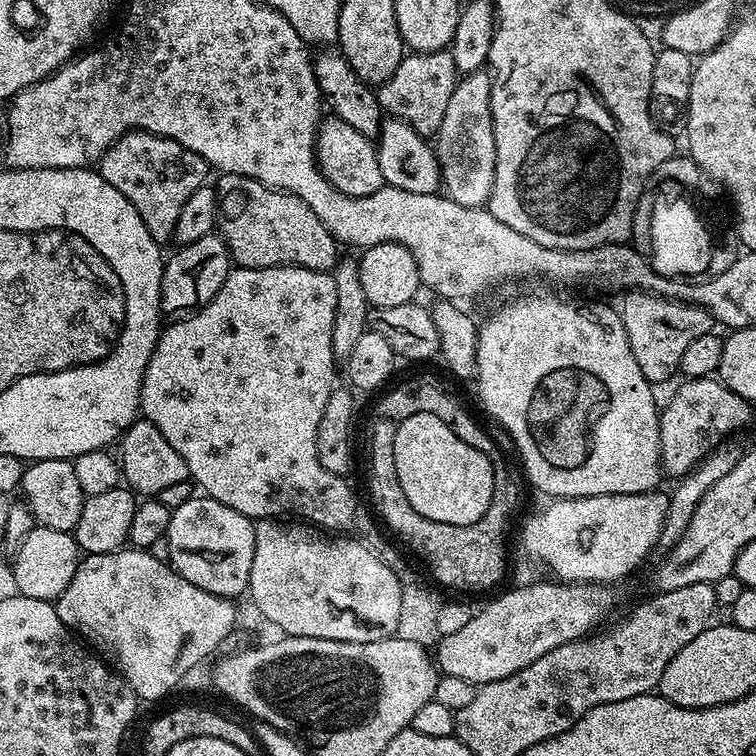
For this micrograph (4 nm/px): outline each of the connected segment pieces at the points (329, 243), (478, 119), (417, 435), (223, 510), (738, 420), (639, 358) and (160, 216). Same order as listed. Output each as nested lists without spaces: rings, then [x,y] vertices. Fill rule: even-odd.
[[[248,176],[219,177],[218,232],[224,237],[228,251],[241,268],[274,268],[291,266],[328,272],[338,263],[338,241],[318,222],[318,214],[289,192],[268,188]]]
[[[487,71],[461,75],[454,86],[454,94],[450,94],[442,126],[434,137],[434,151],[440,164],[443,191],[448,199],[458,202],[458,206],[483,208],[494,190],[496,147],[491,93],[492,77]]]
[[[410,414],[396,424],[394,470],[406,502],[434,522],[470,526],[486,514],[494,495],[494,470],[486,454],[462,442],[438,414]]]
[[[203,494],[193,495],[182,506],[172,509],[167,538],[170,564],[176,572],[215,596],[237,598],[249,591],[251,562],[254,561],[253,521],[238,510]]]
[[[719,379],[683,381],[684,385],[668,400],[660,413],[660,462],[665,473],[674,478],[688,475],[709,452],[721,443],[723,436],[740,432],[752,420],[753,405],[734,394]]]
[[[630,292],[623,299],[624,305],[619,305],[618,311],[630,350],[634,350],[634,362],[638,362],[638,370],[642,370],[653,386],[659,386],[672,375],[675,377],[686,346],[690,346],[694,338],[702,338],[702,334],[713,331],[712,315],[703,306],[685,304],[683,300],[667,300],[649,292]]]
[[[133,130],[120,136],[105,150],[104,157],[98,161],[98,171],[114,190],[118,190],[118,194],[130,198],[130,206],[142,214],[146,230],[150,230],[157,244],[164,246],[167,240],[173,239],[178,216],[190,194],[205,187],[207,180],[204,179],[210,173],[210,165],[194,154],[194,150],[186,150],[186,146],[170,138]]]

